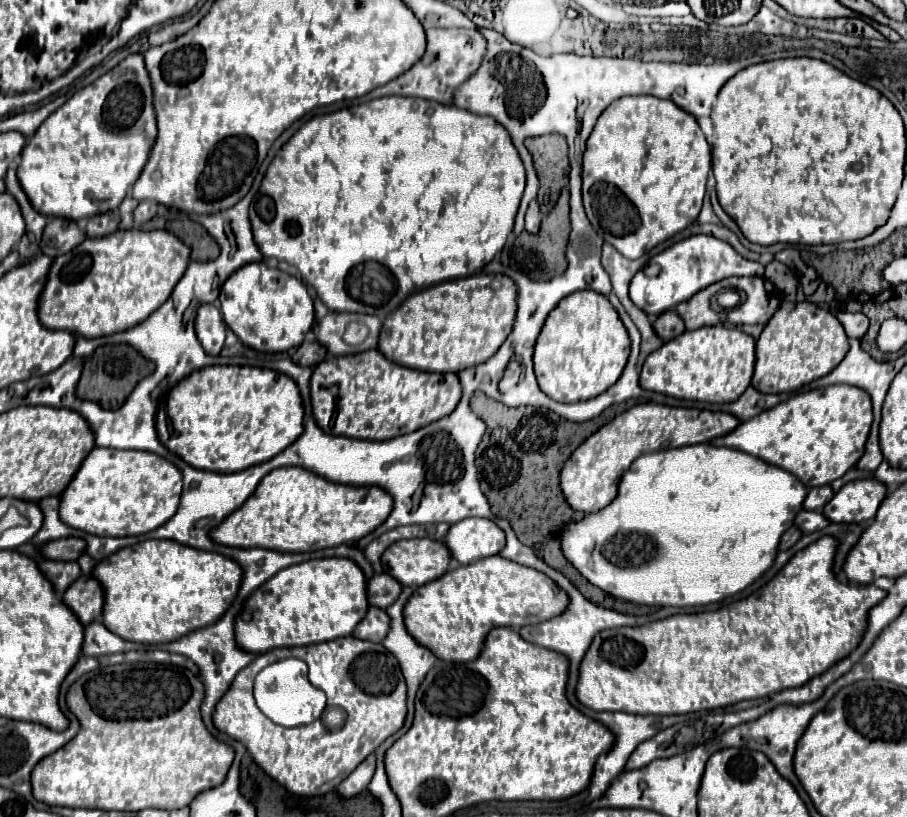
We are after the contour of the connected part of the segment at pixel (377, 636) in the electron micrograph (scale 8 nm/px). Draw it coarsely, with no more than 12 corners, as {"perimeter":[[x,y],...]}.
{"perimeter":[[381,608],[367,610],[355,626],[359,640],[381,642],[389,616]]}

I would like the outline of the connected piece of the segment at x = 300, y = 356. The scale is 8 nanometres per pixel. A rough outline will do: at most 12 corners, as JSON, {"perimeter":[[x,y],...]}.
{"perimeter":[[303,342],[291,360],[313,368],[327,356],[319,342]]}

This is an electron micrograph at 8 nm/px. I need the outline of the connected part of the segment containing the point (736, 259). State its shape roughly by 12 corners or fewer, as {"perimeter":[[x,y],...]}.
{"perimeter":[[711,236],[685,238],[633,276],[629,296],[651,316],[727,276],[763,266]]}

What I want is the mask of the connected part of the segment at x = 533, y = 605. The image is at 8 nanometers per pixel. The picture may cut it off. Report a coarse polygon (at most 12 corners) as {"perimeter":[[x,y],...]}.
{"perimeter":[[501,556],[415,588],[407,632],[439,660],[491,628],[559,616],[567,594]]}

